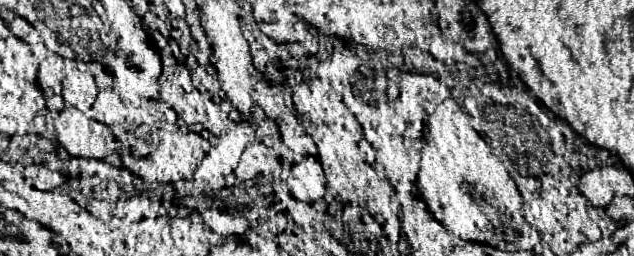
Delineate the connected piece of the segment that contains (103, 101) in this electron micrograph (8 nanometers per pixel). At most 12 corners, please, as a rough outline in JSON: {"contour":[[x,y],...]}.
{"contour":[[109,91],[95,93],[93,117],[119,125],[125,117],[121,101]]}

